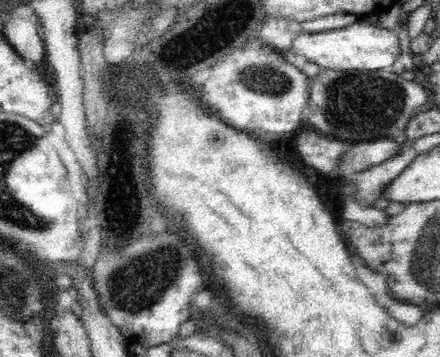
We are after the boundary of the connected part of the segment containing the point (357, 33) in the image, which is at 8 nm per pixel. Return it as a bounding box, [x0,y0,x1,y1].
[284,20,400,71]

